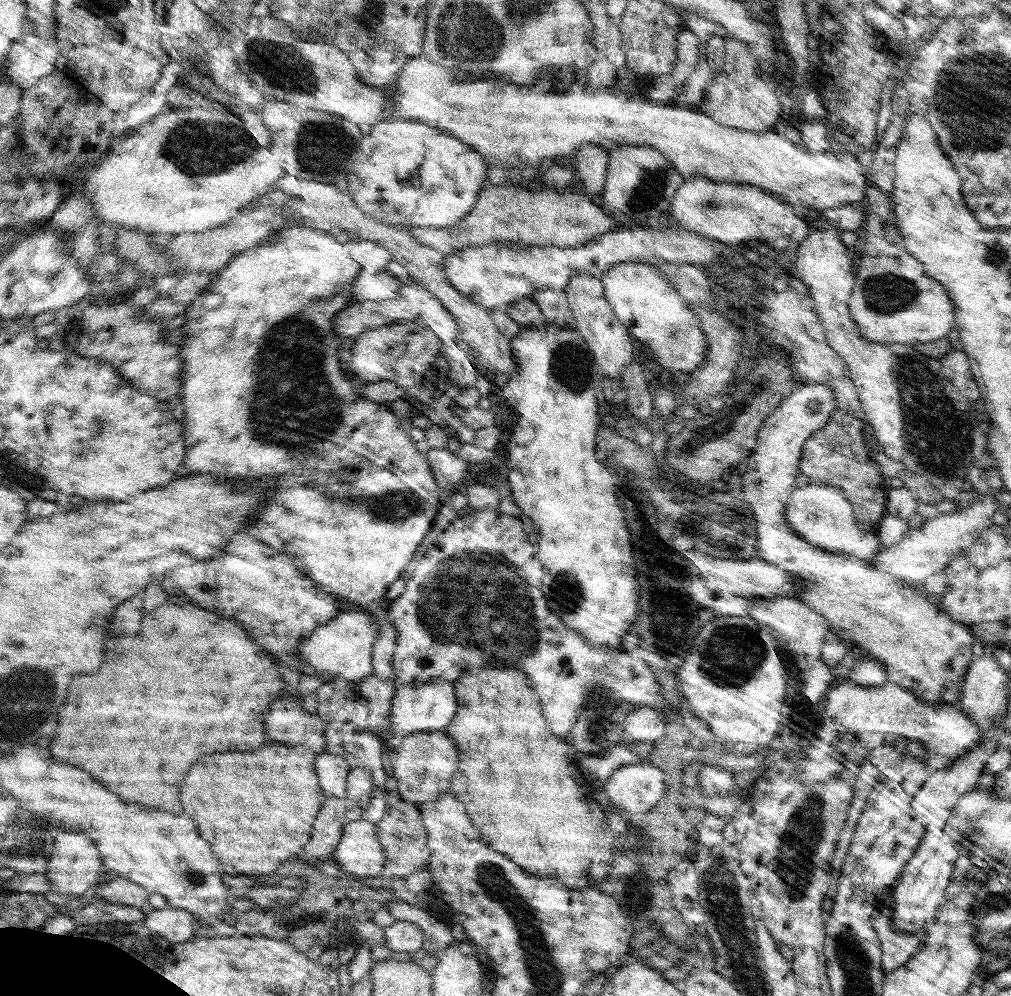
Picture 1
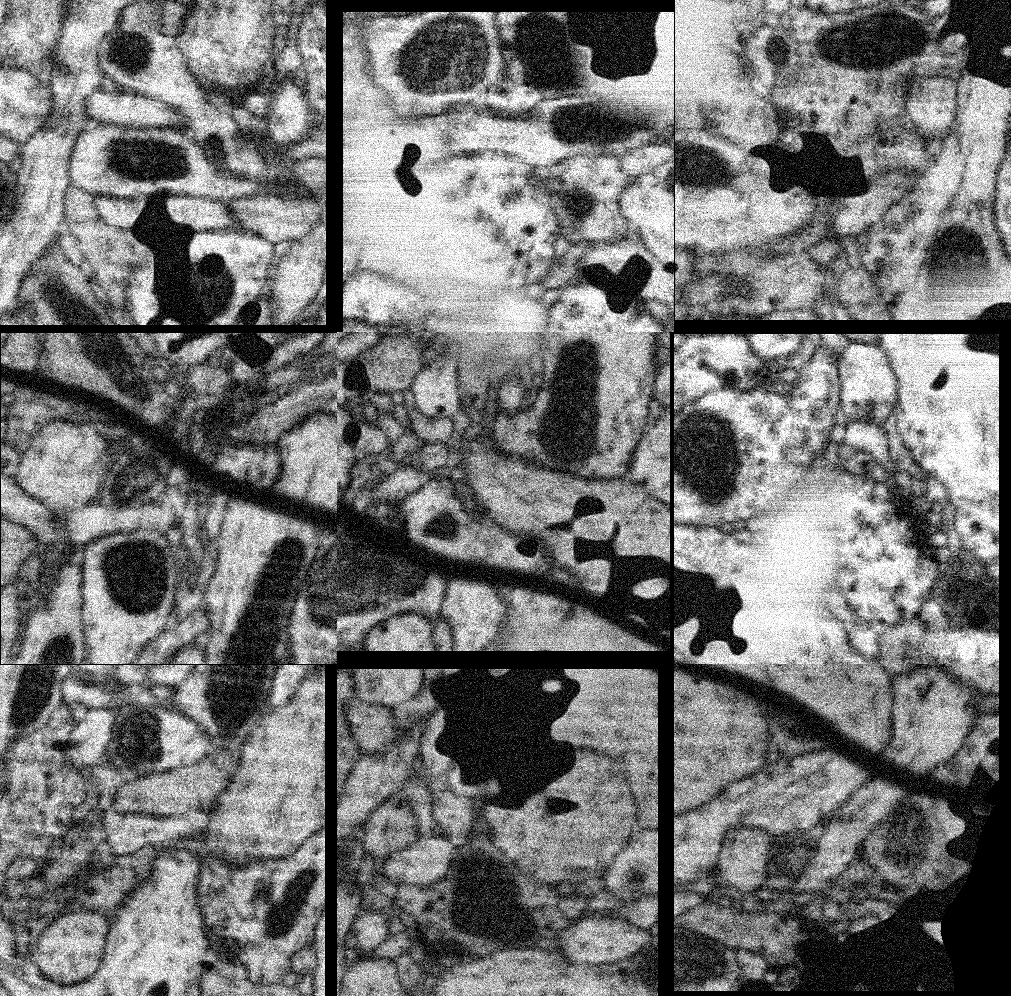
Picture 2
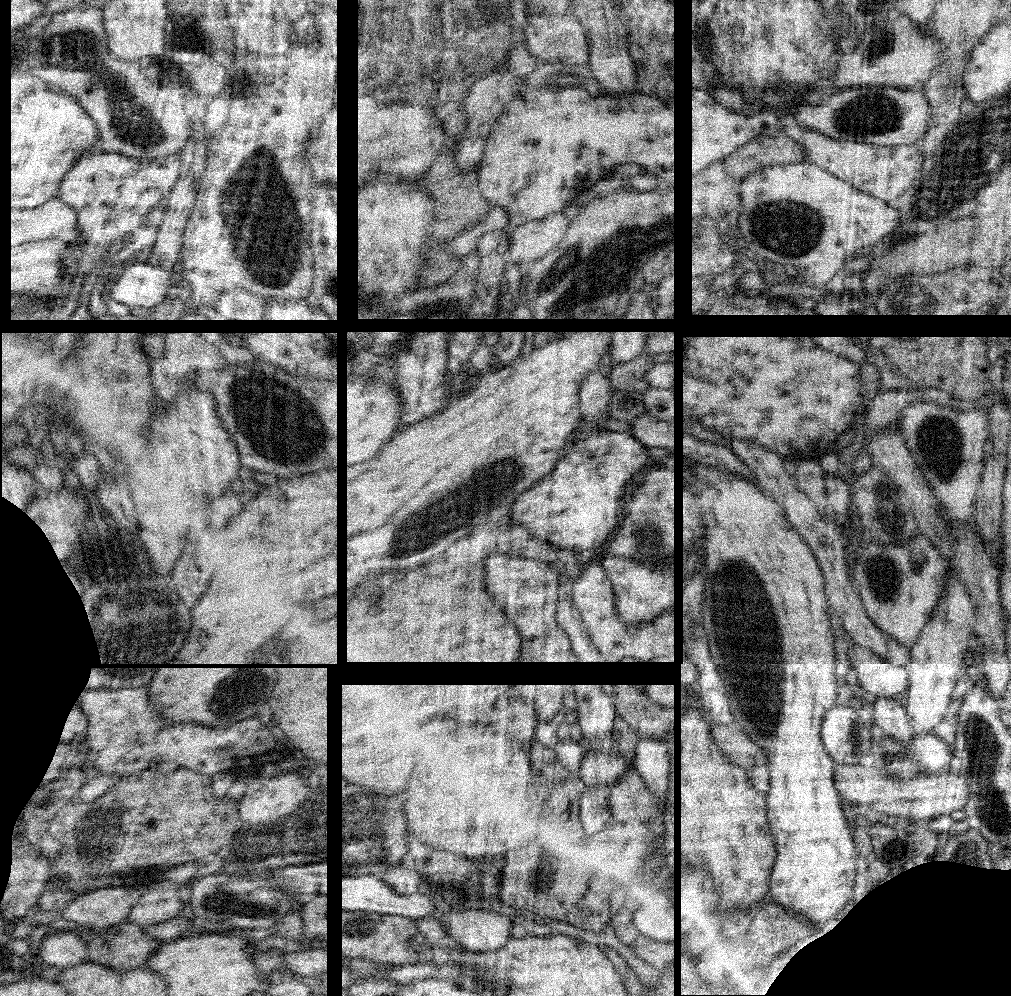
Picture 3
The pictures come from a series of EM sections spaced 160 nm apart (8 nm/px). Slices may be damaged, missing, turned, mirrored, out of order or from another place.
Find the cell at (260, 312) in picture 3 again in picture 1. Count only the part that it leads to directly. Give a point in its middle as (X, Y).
(24, 279)

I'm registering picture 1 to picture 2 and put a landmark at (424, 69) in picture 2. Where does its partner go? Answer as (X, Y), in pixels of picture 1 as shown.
(483, 39)

